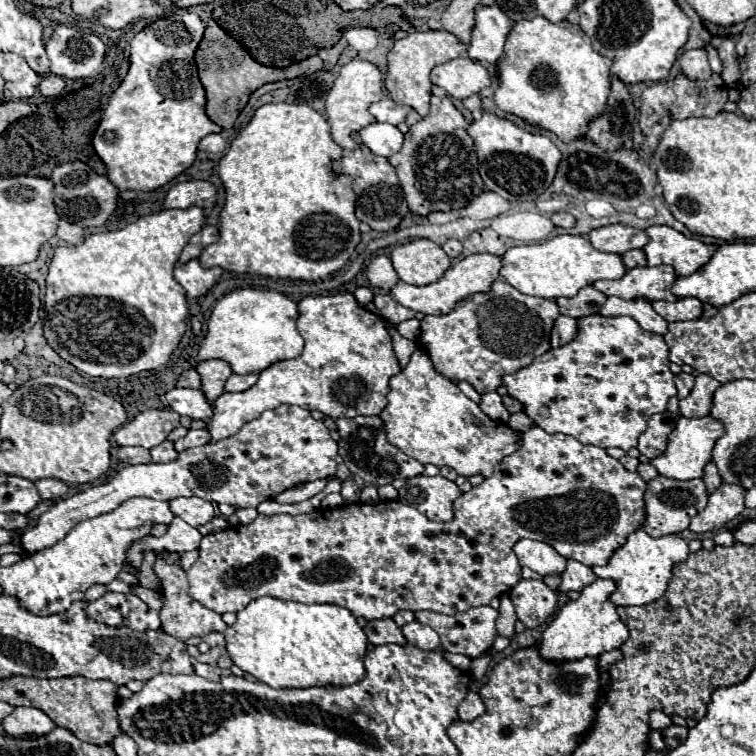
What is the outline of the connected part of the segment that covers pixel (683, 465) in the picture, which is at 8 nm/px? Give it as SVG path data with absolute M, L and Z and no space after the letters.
M711 416L705 418L679 418L675 430L667 436L667 448L661 456L653 458L651 464L657 468L661 476L675 478L675 480L693 480L701 478L705 464L711 460L711 450L715 446L715 440L725 434L725 426L717 422Z

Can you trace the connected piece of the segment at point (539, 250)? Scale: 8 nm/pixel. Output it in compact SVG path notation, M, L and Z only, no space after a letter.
M563 234L543 244L509 248L503 254L503 268L499 274L507 284L511 284L523 294L557 300L561 296L567 296L567 298L575 296L581 288L593 284L595 280L601 280L601 278L615 280L615 278L621 278L625 272L627 268L623 266L619 254L593 250L593 246L589 246L589 240L585 236Z

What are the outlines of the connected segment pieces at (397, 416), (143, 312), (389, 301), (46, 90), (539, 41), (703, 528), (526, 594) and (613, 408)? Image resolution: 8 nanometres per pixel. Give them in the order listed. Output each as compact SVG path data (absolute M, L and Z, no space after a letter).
M415 350L407 368L389 378L387 406L379 418L383 420L389 444L421 464L449 466L467 478L475 474L489 478L493 468L519 448L521 438L521 432L485 416L451 380L437 374L423 350Z
M199 206L161 210L121 230L91 234L77 246L57 246L49 264L43 304L43 334L47 344L63 360L93 378L123 378L163 366L177 348L189 320L185 290L177 286L173 268L183 246L203 226L205 216Z
M377 294L377 296L373 298L373 302L375 302L379 314L381 314L387 322L391 322L391 324L395 324L395 326L401 324L403 320L415 318L415 312L413 312L413 310L409 310L409 308L397 304L397 302L393 302L393 298L389 298L389 294Z
M49 74L41 80L39 84L39 90L43 96L59 96L65 88L65 80L61 76L55 76L55 74Z
M543 16L533 20L517 22L505 42L505 54L497 62L497 78L499 88L495 90L495 104L499 110L515 114L523 118L531 126L539 126L543 130L553 132L561 142L573 142L585 134L585 128L591 120L603 114L611 88L611 60L597 54L591 48L589 36L571 22L549 22Z
M721 484L717 492L709 496L705 510L691 520L689 530L693 534L705 534L723 528L729 520L733 520L743 512L745 508L743 498L745 498L745 490L741 490L741 486Z
M521 580L511 592L511 600L517 618L527 628L541 626L557 608L557 592L541 580Z
M591 314L589 318L579 318L579 334L573 342L545 352L541 358L533 360L533 366L525 366L525 370L505 376L503 384L507 386L509 396L517 398L523 404L525 414L545 432L563 432L575 436L581 444L601 448L615 446L627 452L637 446L637 438L645 432L647 420L657 412L665 412L667 400L677 394L669 364L663 336L641 330L629 316L601 318L599 314Z

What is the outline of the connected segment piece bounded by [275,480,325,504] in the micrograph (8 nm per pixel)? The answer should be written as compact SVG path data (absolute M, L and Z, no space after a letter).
M317 480L317 482L307 482L307 484L297 484L289 490L283 490L281 494L275 496L277 502L281 504L295 504L295 502L303 502L309 500L311 496L315 496L317 492L321 492L325 488L325 480Z

